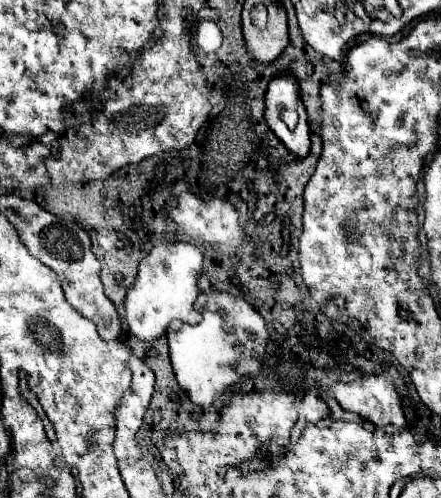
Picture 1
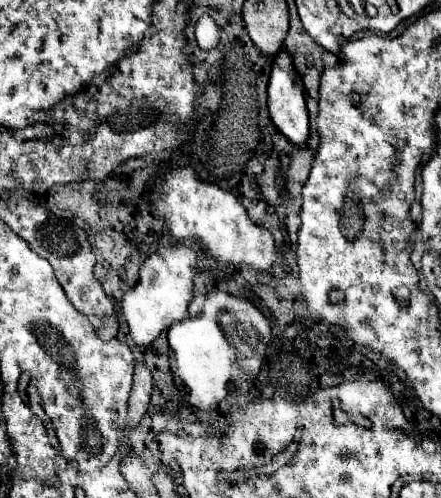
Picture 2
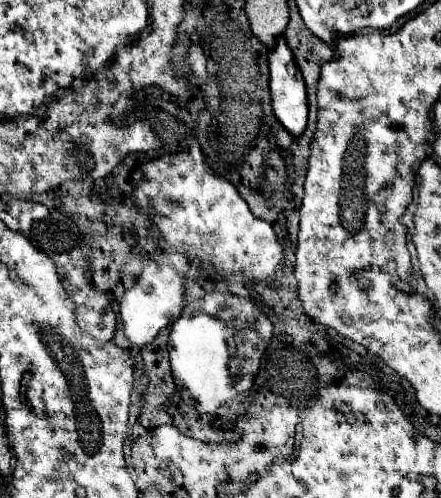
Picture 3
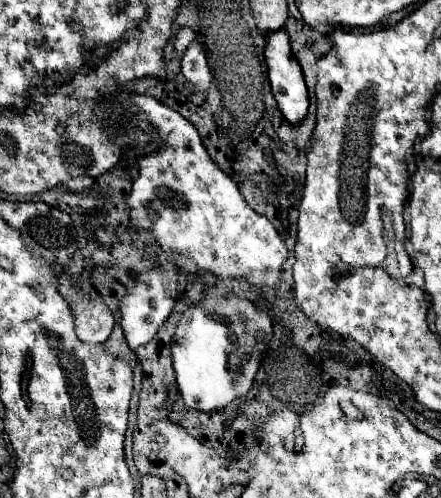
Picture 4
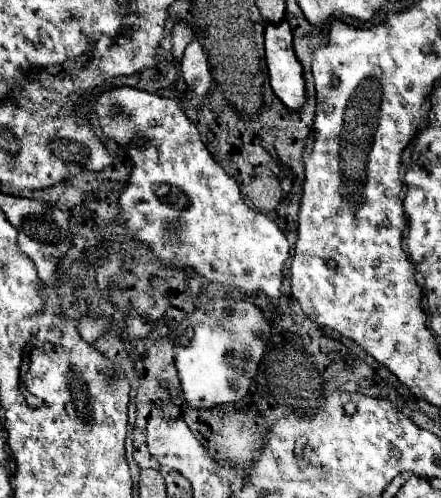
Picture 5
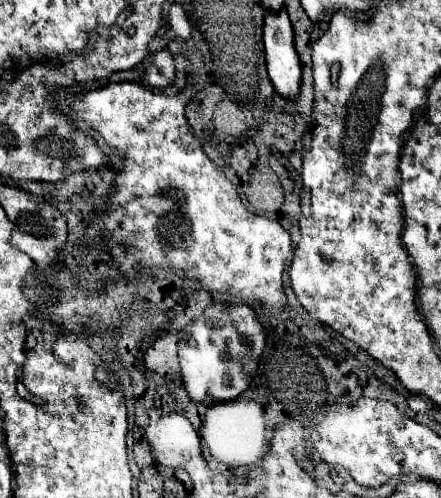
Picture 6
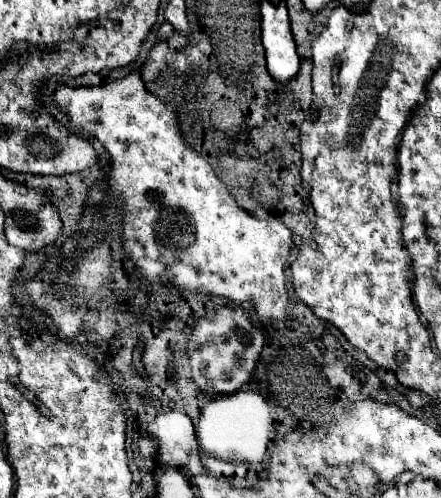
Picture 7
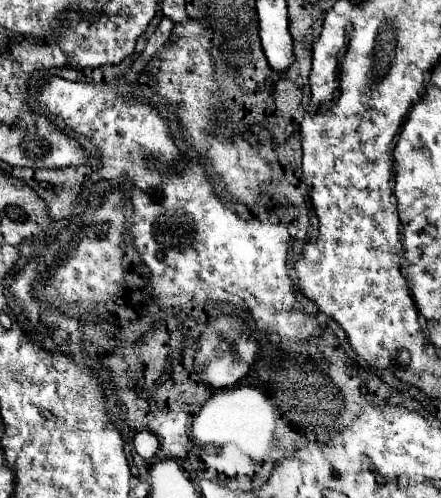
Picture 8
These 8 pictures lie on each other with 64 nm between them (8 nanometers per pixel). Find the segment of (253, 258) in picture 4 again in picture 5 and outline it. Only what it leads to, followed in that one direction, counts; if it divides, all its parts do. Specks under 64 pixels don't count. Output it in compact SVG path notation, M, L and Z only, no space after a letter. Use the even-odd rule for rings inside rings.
M120 86L120 88L112 88L112 90L106 90L102 92L100 96L96 96L96 100L92 102L94 104L94 116L98 118L100 122L100 128L104 132L104 136L108 136L110 140L118 142L126 152L128 156L132 158L132 172L130 172L130 178L128 178L128 184L126 188L122 190L120 198L118 198L118 204L120 204L120 215L118 220L124 223L126 226L126 234L132 236L132 240L136 242L142 242L150 248L150 252L154 256L158 256L160 260L166 260L166 262L172 262L176 266L190 266L194 268L198 274L202 274L206 280L210 282L216 282L216 284L226 284L226 286L236 286L244 292L262 292L266 294L268 298L280 298L280 286L282 286L282 266L286 262L286 258L290 256L290 244L284 236L284 232L278 228L278 224L274 220L270 220L268 216L260 214L260 212L254 212L252 208L248 208L240 196L240 188L236 184L234 178L230 178L222 166L218 162L214 162L214 158L210 156L208 148L202 144L200 140L200 134L196 130L196 126L186 118L182 106L180 106L180 100L178 98L164 98L164 96L158 96L158 94L152 94L152 92L146 92L146 90L138 90L138 88L130 88L130 86Z

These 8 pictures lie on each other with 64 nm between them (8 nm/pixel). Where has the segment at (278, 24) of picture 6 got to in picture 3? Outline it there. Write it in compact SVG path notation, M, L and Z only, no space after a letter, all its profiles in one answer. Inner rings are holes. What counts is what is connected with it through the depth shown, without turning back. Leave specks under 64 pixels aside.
M278 36L276 44L268 52L268 64L270 64L270 94L272 94L272 108L276 118L282 122L282 126L290 134L302 134L308 120L308 100L306 100L306 86L302 72L298 64L294 62L292 50L288 48L284 36Z

